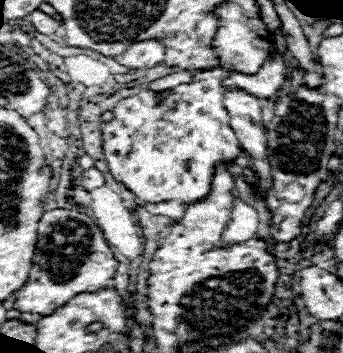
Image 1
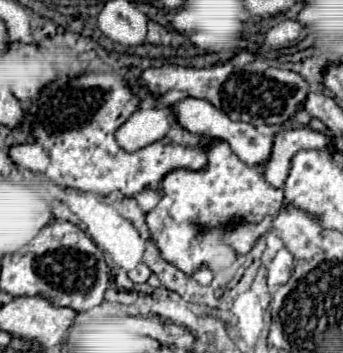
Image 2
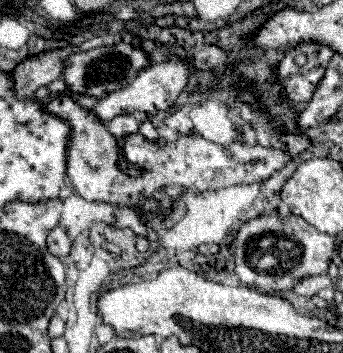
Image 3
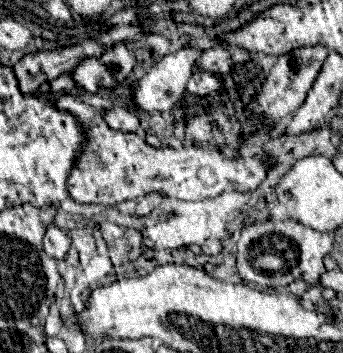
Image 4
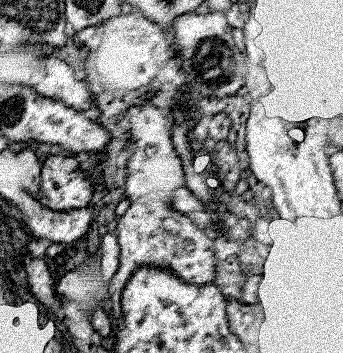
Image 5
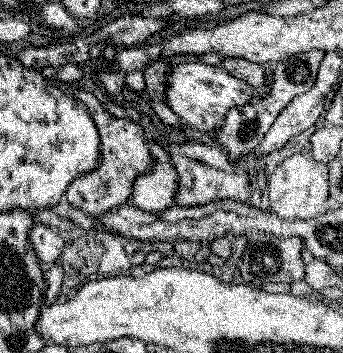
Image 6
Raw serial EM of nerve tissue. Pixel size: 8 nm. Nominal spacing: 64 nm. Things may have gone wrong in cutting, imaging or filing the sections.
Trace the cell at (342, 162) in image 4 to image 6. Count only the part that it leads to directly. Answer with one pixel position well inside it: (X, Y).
(325, 141)

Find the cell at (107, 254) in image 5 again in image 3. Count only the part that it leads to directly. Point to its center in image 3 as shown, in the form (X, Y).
(123, 125)

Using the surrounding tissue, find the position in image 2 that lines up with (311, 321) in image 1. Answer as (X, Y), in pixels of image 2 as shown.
(87, 25)

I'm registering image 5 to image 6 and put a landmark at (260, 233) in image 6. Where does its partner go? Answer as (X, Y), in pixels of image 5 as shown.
(192, 78)

